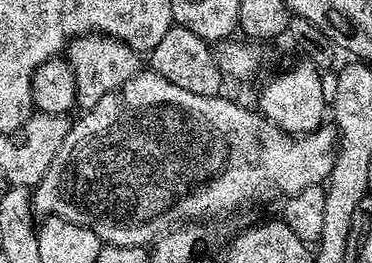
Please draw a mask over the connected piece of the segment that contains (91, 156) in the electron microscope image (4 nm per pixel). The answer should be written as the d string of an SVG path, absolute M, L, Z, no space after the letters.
M95 32L81 34L80 37L73 38L69 42L66 60L74 72L76 106L92 107L77 122L73 121L69 125L66 140L62 140L62 148L58 148L58 156L54 156L50 168L46 168L40 183L33 187L32 204L33 211L37 215L77 222L80 226L90 228L96 233L101 243L110 246L147 247L155 243L160 235L168 233L177 223L188 224L193 220L208 220L204 218L212 218L215 214L228 214L231 210L246 205L247 202L268 202L271 198L287 199L302 192L304 188L310 188L311 185L327 183L336 159L338 131L335 125L325 124L308 134L287 134L285 130L280 130L270 119L255 109L247 110L246 107L224 98L225 96L194 96L194 92L186 92L186 88L178 88L178 84L170 84L166 76L158 76L150 68L144 68L141 74L136 74L140 70L140 58L141 55L137 51L130 49L122 40L111 38L109 34Z

